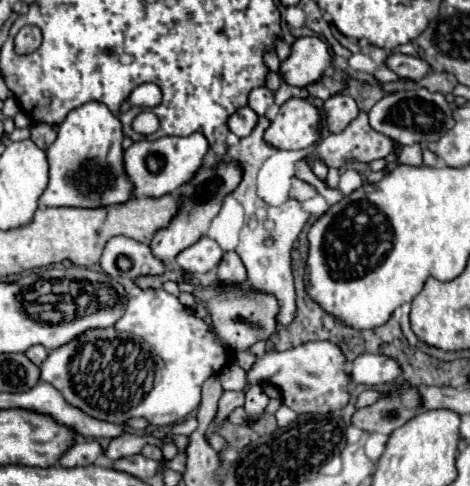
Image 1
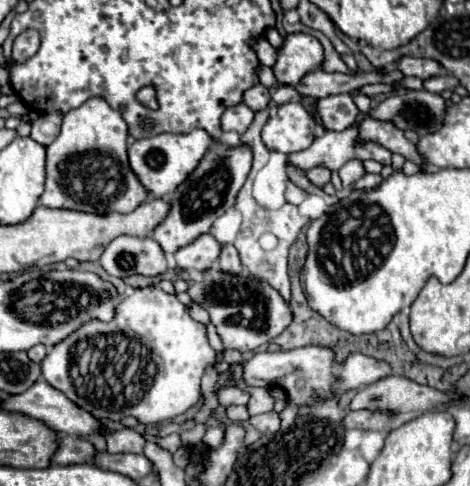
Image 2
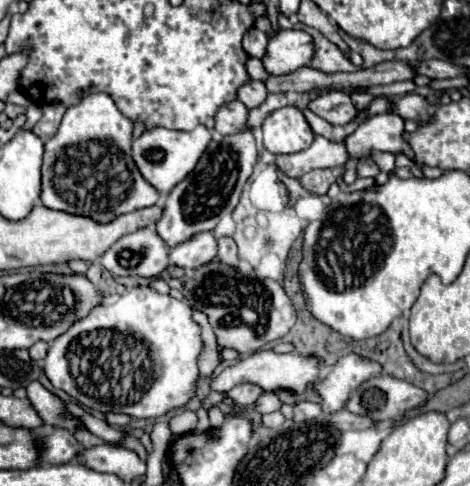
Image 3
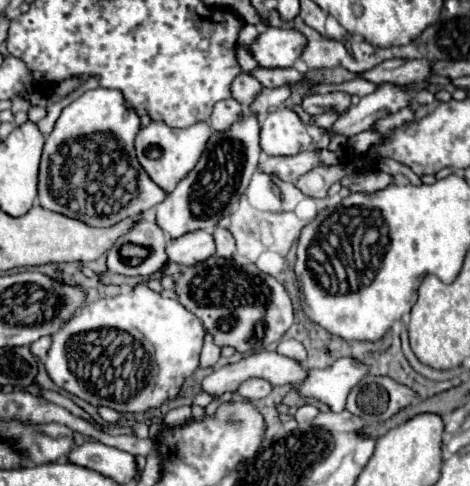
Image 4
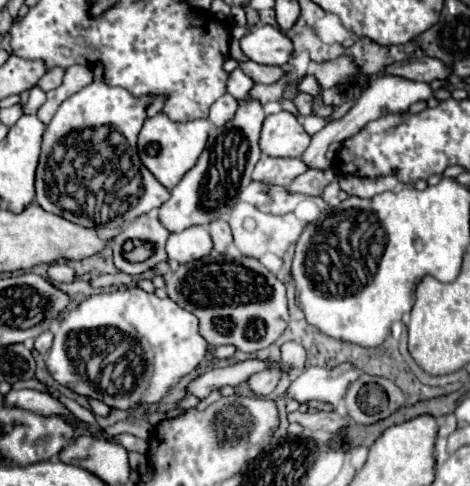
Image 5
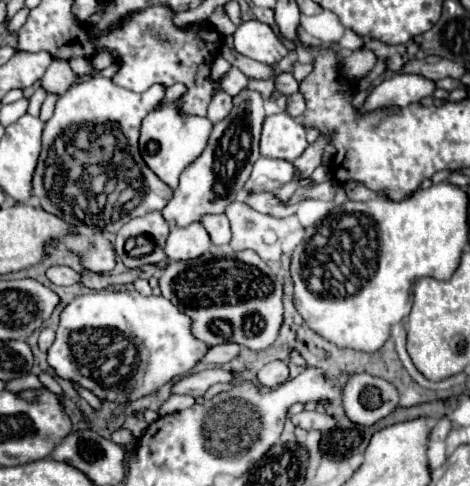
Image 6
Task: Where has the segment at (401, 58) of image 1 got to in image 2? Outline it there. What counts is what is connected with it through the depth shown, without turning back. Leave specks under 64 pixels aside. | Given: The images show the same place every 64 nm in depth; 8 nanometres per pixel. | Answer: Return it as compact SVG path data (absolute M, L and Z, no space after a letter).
M402 56L394 62L394 68L400 70L404 76L416 76L420 80L426 80L430 76L436 76L442 68L434 60L426 58L412 58L412 56Z

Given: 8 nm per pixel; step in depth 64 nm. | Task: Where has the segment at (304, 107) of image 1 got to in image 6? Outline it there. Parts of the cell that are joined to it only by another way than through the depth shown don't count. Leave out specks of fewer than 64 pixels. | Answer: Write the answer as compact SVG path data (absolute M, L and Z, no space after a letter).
M280 112L274 116L266 116L260 152L268 158L296 160L308 146L304 126L298 124L288 112Z

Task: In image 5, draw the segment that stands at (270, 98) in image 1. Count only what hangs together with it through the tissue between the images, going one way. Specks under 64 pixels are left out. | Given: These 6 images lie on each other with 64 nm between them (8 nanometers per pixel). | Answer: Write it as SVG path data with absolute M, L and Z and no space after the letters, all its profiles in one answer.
M236 68L228 78L228 94L232 94L236 100L246 100L250 90L254 88L254 80L246 76L240 68Z

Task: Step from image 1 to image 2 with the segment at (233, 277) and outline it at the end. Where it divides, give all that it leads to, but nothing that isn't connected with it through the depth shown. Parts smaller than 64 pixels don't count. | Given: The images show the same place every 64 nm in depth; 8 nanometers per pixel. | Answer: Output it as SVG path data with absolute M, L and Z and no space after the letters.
M224 246L222 254L218 258L220 270L228 272L228 274L242 274L242 262L240 262L240 254L236 252L234 246Z

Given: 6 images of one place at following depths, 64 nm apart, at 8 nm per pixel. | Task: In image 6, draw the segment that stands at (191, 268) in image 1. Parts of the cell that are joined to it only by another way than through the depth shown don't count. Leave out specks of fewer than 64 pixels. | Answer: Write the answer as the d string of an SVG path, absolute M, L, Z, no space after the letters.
M190 224L186 228L172 228L166 240L166 256L170 260L194 260L208 252L212 246L208 232L202 224Z

